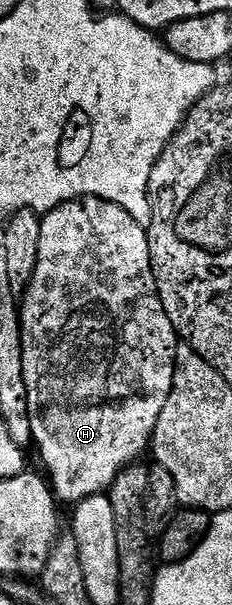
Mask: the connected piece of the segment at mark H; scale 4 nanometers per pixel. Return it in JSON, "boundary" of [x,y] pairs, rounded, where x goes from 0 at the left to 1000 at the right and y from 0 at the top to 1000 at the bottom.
{"boundary":[[[388,322],[254,339],[233,349],[190,350],[168,392],[168,438],[151,438],[151,451],[86,496],[82,512],[91,516],[99,630],[116,630],[134,716],[151,740],[159,739],[181,762],[194,764],[190,777],[203,780],[228,817],[267,833],[297,831],[293,835],[353,831],[375,821],[448,818],[496,795],[496,788],[513,788],[526,775],[578,770],[603,760],[591,757],[621,745],[629,750],[647,744],[668,702],[685,696],[685,683],[703,683],[703,669],[720,669],[720,656],[737,656],[737,636],[754,630],[772,555],[677,481],[629,377],[608,375],[599,365],[582,365],[582,359],[565,359],[565,352],[547,352],[513,339]]]}

